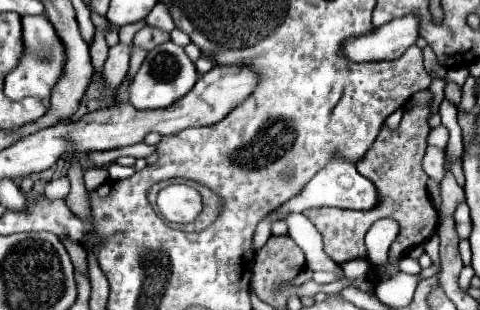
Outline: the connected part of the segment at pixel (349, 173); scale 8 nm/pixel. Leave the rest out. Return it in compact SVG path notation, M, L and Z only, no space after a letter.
M332 160L326 168L322 168L310 182L308 186L294 196L292 200L288 200L286 204L282 204L278 210L274 210L267 220L261 221L255 231L253 238L254 252L259 251L271 236L270 222L280 220L282 216L290 214L290 212L304 212L306 208L316 208L316 206L336 206L336 208L348 208L348 210L372 210L378 204L378 192L374 188L374 184L364 178L362 174L358 174L356 164L352 162L342 162L342 160Z

